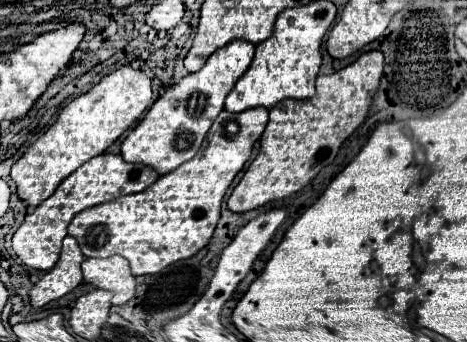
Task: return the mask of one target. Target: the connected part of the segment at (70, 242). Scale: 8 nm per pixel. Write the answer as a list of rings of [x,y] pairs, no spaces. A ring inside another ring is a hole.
[[[73,236],[63,238],[63,248],[57,264],[31,288],[29,302],[33,308],[41,308],[51,300],[57,300],[83,282],[81,262],[85,256]]]

